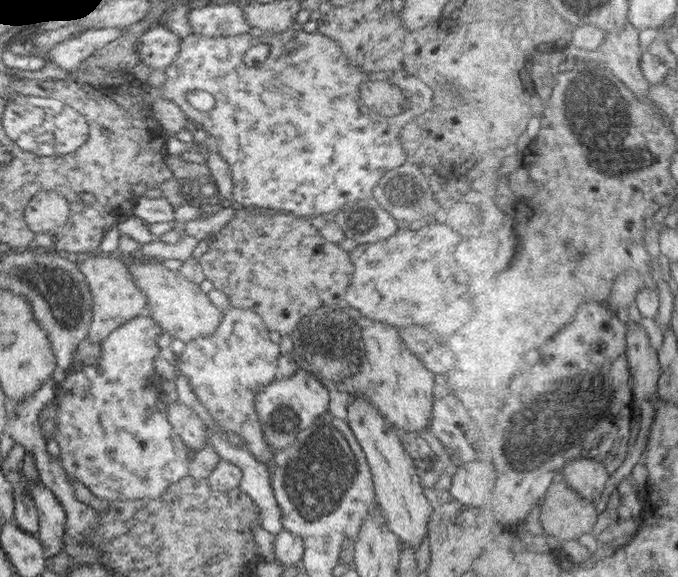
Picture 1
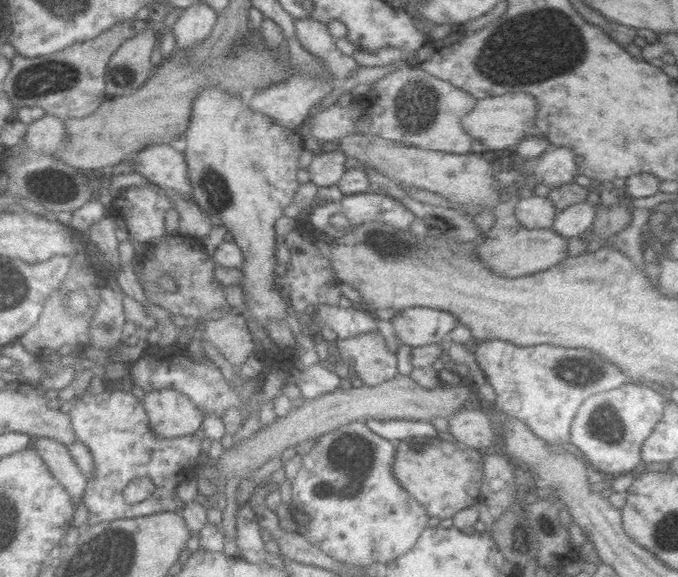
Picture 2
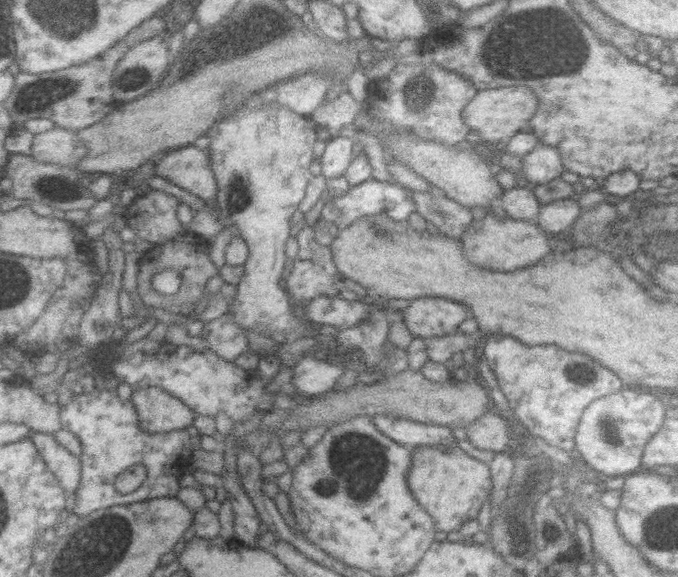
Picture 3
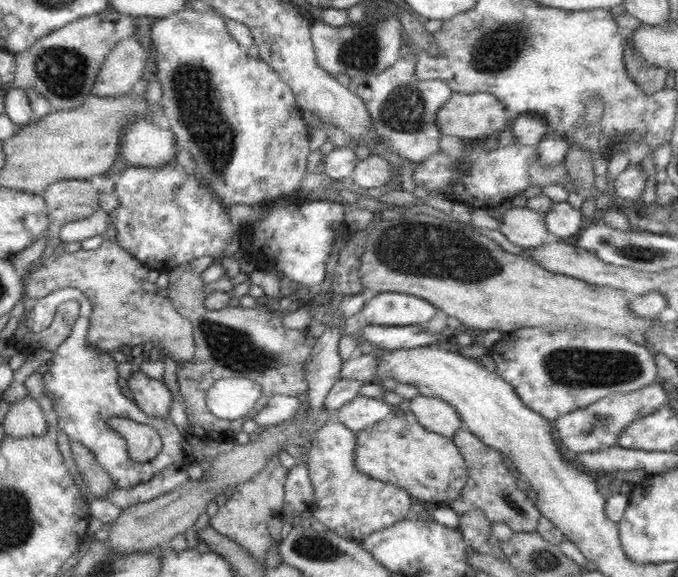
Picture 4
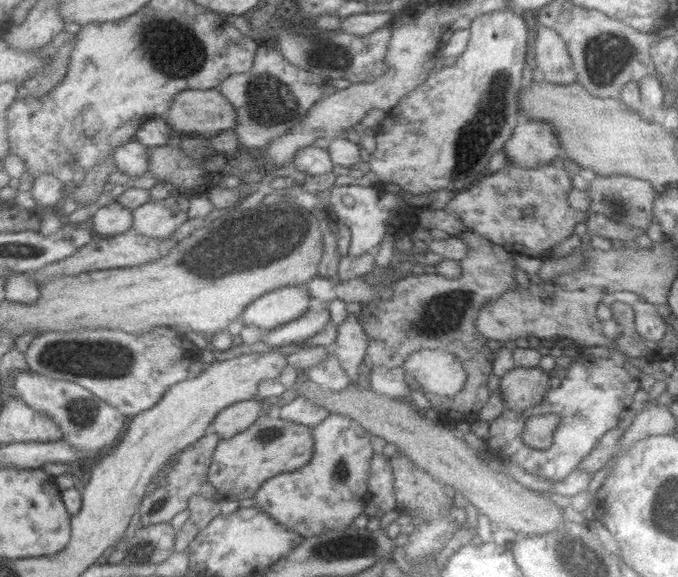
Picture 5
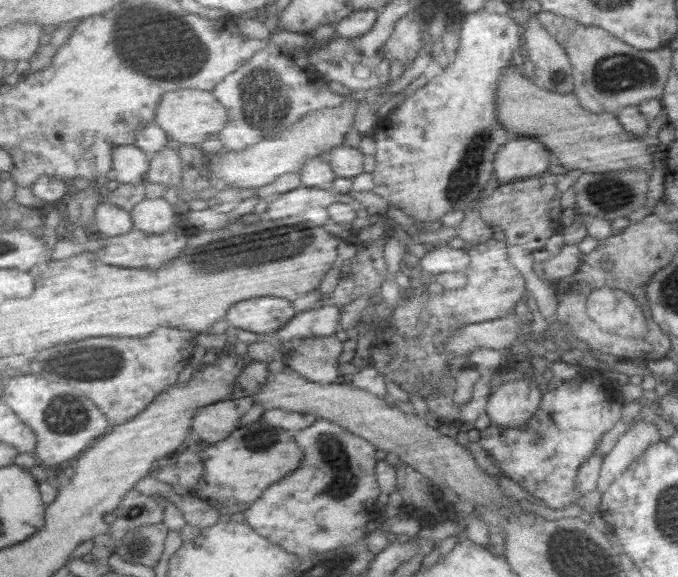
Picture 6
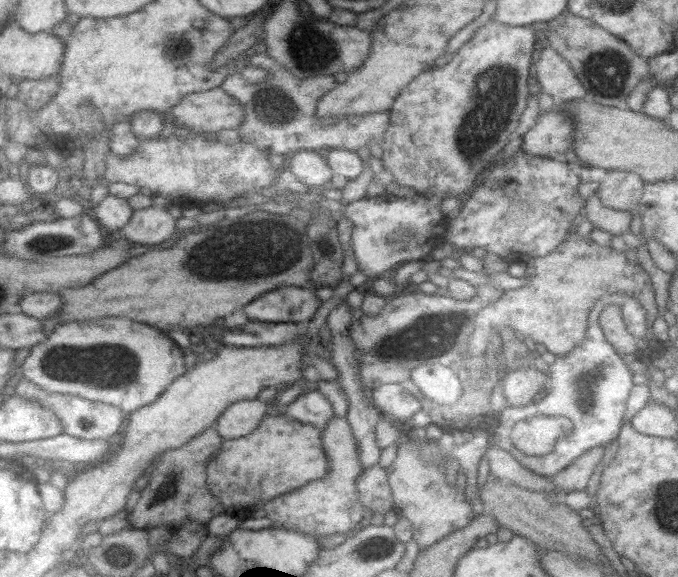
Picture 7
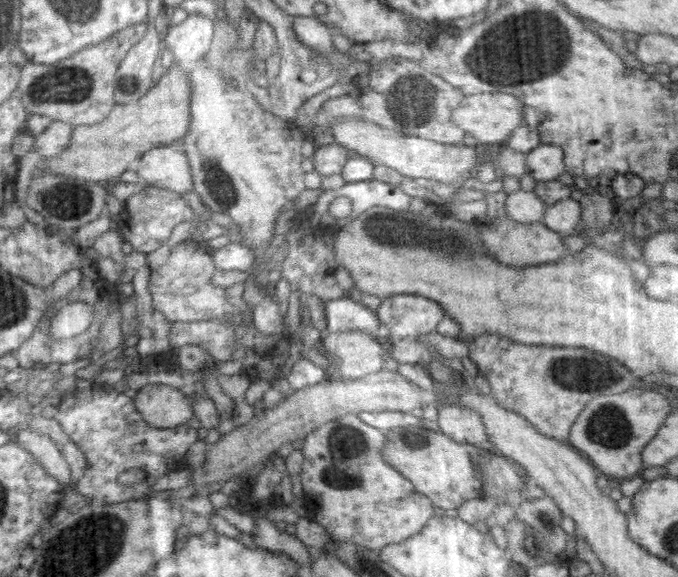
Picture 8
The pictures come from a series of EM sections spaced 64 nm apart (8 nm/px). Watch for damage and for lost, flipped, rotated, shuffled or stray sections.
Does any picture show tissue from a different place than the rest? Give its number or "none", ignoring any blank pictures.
1

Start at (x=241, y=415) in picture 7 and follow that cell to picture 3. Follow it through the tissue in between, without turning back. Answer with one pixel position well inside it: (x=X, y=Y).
(x=489, y=433)

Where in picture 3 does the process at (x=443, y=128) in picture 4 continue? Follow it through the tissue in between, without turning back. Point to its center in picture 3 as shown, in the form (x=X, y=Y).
(x=497, y=113)

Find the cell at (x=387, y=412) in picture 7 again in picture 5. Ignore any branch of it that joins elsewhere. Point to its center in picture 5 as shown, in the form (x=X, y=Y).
(x=394, y=382)

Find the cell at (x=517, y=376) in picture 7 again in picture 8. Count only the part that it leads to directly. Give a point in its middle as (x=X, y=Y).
(x=163, y=407)

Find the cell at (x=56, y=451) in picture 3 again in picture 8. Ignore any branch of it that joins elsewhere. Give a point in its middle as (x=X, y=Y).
(x=50, y=458)

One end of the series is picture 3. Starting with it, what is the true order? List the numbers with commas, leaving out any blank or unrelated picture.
3, 2, 8, 6, 5, 4, 7

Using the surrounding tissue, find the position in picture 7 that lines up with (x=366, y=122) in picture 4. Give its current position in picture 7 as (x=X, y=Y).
(x=314, y=120)

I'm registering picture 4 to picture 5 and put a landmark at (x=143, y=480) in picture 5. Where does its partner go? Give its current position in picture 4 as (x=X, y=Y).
(x=539, y=486)

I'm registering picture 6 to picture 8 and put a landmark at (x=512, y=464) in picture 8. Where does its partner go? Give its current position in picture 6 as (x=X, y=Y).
(x=160, y=459)

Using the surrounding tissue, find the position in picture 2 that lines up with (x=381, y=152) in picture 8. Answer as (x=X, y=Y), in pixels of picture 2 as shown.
(x=380, y=163)

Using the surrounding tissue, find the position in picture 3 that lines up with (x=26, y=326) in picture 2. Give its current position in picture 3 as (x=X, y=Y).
(x=20, y=324)

